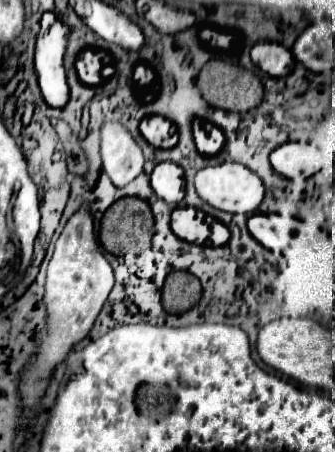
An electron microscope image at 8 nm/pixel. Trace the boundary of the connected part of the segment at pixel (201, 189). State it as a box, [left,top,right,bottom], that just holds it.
[195,161,265,215]

